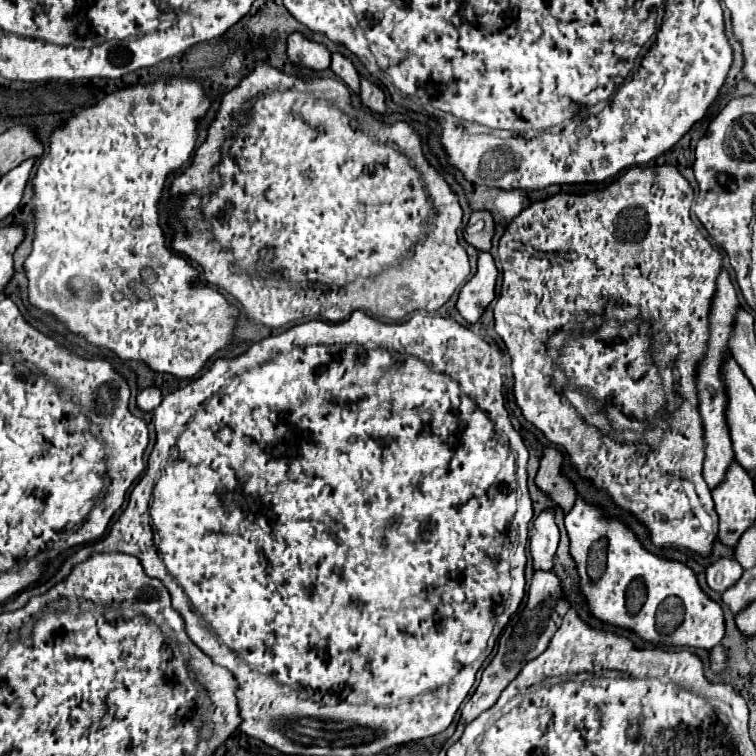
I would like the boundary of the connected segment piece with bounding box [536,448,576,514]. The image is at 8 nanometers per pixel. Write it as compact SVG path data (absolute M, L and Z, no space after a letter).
M546 448L544 456L540 460L540 470L536 474L536 486L558 506L568 514L576 502L574 486L562 476L564 456L556 448Z

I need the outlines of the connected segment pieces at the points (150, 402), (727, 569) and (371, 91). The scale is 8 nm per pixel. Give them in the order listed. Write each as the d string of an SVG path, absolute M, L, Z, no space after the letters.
M150 386L136 396L136 404L142 412L152 412L160 402L162 402L162 394L156 386Z
M720 558L708 566L706 584L710 590L722 594L730 586L734 586L740 576L742 576L742 568L734 558Z
M362 78L362 88L360 88L360 100L366 108L370 108L372 112L378 112L378 114L386 114L386 104L384 104L384 92L368 82L366 78Z

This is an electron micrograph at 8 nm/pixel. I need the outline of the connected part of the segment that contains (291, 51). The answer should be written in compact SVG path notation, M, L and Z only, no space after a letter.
M294 32L288 36L288 60L294 66L310 70L326 70L330 66L330 52L324 44L316 44L302 34Z

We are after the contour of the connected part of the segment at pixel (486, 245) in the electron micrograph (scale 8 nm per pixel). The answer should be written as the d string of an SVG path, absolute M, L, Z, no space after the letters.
M472 212L464 230L466 230L464 240L470 246L474 246L480 252L490 250L490 240L494 236L494 222L492 222L490 212Z

